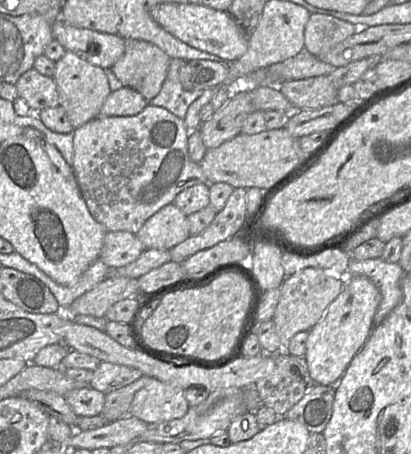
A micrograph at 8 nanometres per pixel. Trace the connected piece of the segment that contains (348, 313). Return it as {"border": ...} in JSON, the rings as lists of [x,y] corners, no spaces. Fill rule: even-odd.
{"border":[[[346,277],[342,292],[308,331],[304,358],[315,383],[330,385],[338,378],[341,379],[353,357],[367,341],[380,301],[380,291],[368,277]]]}

